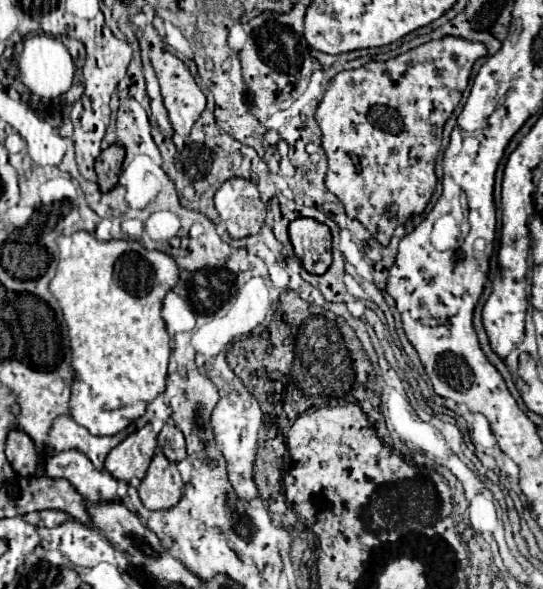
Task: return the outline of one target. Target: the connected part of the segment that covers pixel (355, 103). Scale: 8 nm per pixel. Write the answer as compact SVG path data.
M446 35L394 59L370 61L358 69L340 71L330 79L316 109L316 121L322 131L322 149L328 159L326 187L340 199L346 215L358 219L380 245L388 245L398 225L426 209L436 187L434 163L440 151L442 127L460 103L462 91L468 87L474 61L486 55L484 43Z

